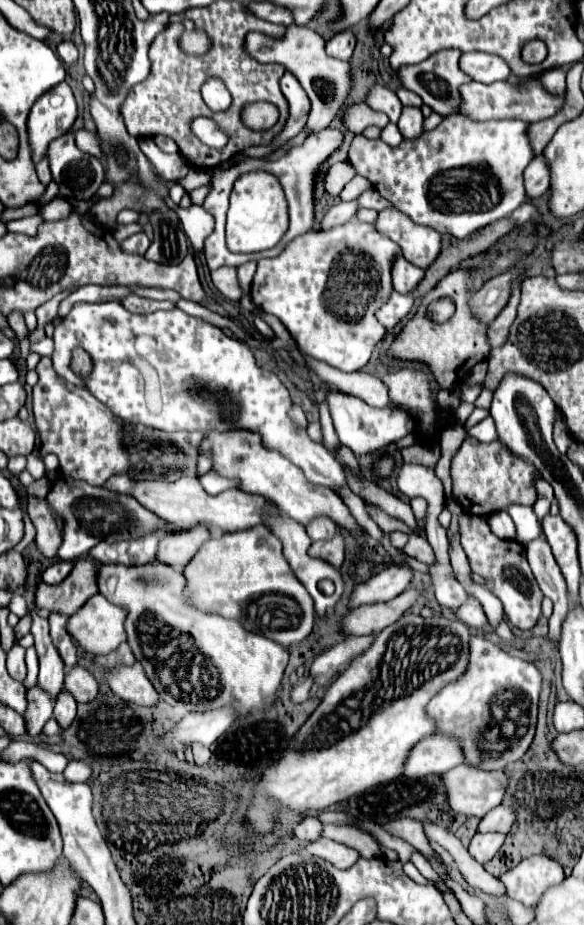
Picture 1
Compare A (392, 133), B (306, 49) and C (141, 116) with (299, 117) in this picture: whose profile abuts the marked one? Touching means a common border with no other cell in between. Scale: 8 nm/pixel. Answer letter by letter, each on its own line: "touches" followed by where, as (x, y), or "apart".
A: apart
B: touches (305, 94)
C: touches (283, 125)

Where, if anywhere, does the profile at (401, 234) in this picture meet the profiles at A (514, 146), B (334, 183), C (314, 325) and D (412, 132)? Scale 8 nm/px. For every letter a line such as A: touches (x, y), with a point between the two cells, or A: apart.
A: touches (417, 222)
B: apart
C: touches (389, 238)
D: apart

